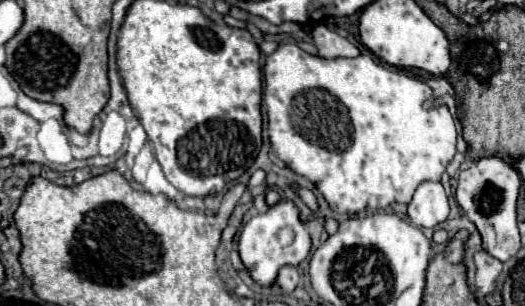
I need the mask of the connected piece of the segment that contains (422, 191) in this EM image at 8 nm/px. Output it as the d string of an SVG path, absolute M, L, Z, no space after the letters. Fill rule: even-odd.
M425 181L417 187L413 201L409 203L407 217L417 227L437 227L449 215L447 193L441 183Z

